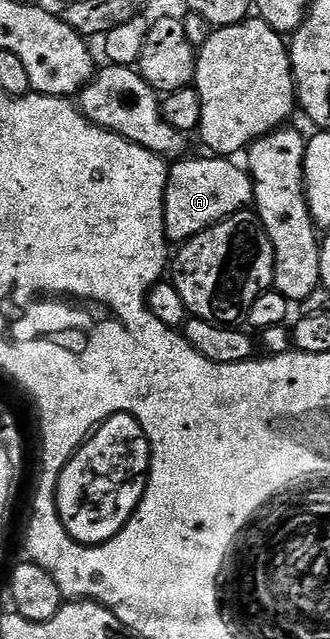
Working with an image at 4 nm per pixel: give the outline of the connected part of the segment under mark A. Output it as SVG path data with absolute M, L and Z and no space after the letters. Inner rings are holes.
M218 155L206 156L188 156L186 159L176 160L167 170L163 214L168 242L188 241L190 237L196 237L219 221L244 212L254 202L253 183L246 168L239 166L238 169L234 160Z

